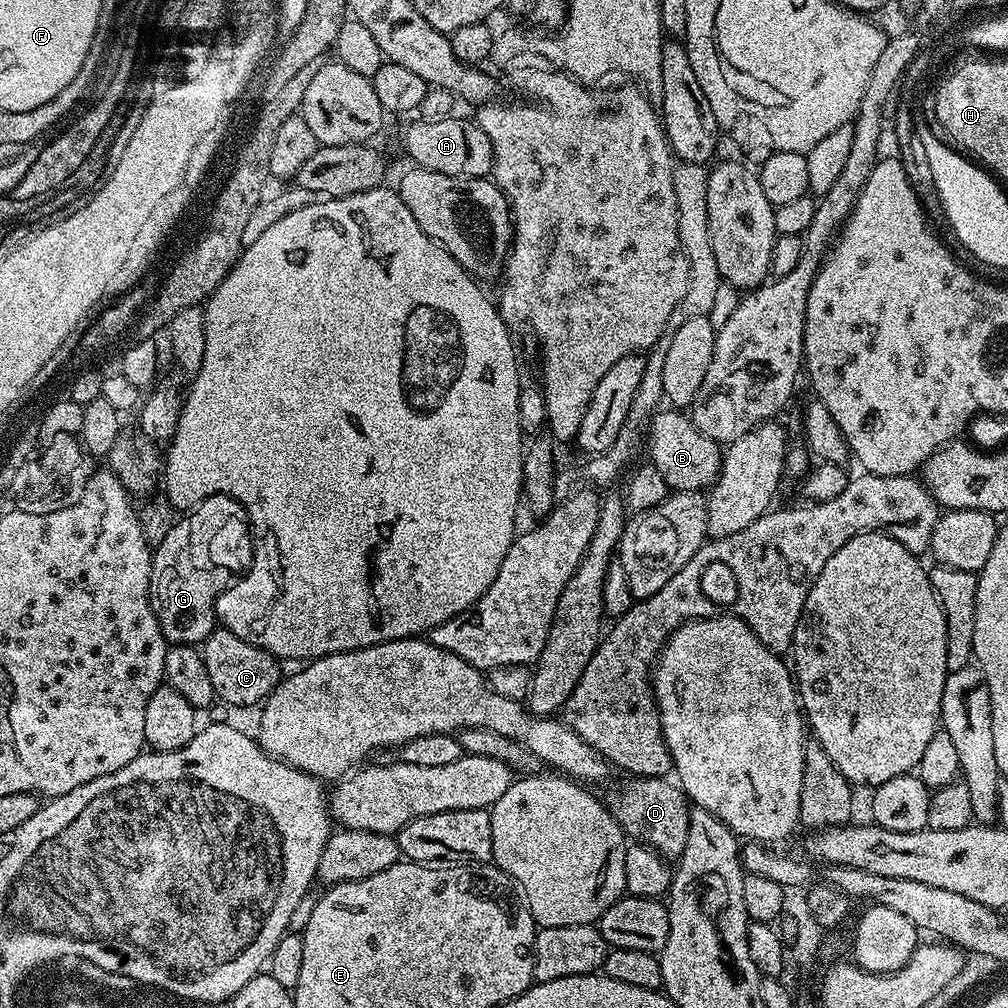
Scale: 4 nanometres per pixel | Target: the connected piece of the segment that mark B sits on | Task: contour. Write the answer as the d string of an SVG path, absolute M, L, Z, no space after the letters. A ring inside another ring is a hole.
M657 411L646 424L650 462L672 492L703 493L711 489L720 475L721 445L698 431L683 411L667 411Z

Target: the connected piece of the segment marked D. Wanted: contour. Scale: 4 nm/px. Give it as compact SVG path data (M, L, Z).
M633 776L623 779L609 790L608 796L606 795L606 807L615 820L619 822L625 837L651 848L661 857L669 858L668 856L672 856L672 858L678 858L686 846L688 814L690 811L690 801L685 796L683 788L680 787L679 783L659 776Z

